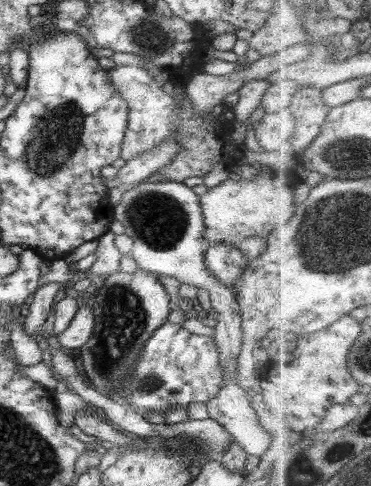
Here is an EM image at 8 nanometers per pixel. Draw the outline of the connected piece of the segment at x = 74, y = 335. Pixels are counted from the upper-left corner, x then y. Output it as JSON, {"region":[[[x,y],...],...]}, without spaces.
{"region":[[[82,302],[69,326],[57,336],[61,347],[81,349],[91,339],[94,324],[95,317],[91,307]]]}

